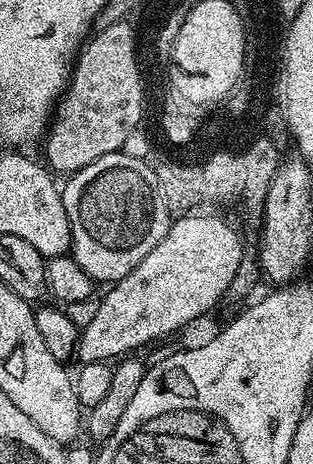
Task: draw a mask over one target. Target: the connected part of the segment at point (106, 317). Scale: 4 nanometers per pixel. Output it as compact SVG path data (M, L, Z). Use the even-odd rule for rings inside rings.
M185 214L174 219L155 250L131 274L116 281L110 287L113 289L98 302L93 317L79 332L75 356L81 364L125 358L132 348L164 341L164 336L207 315L225 292L227 296L241 269L241 240L227 221L199 215Z

